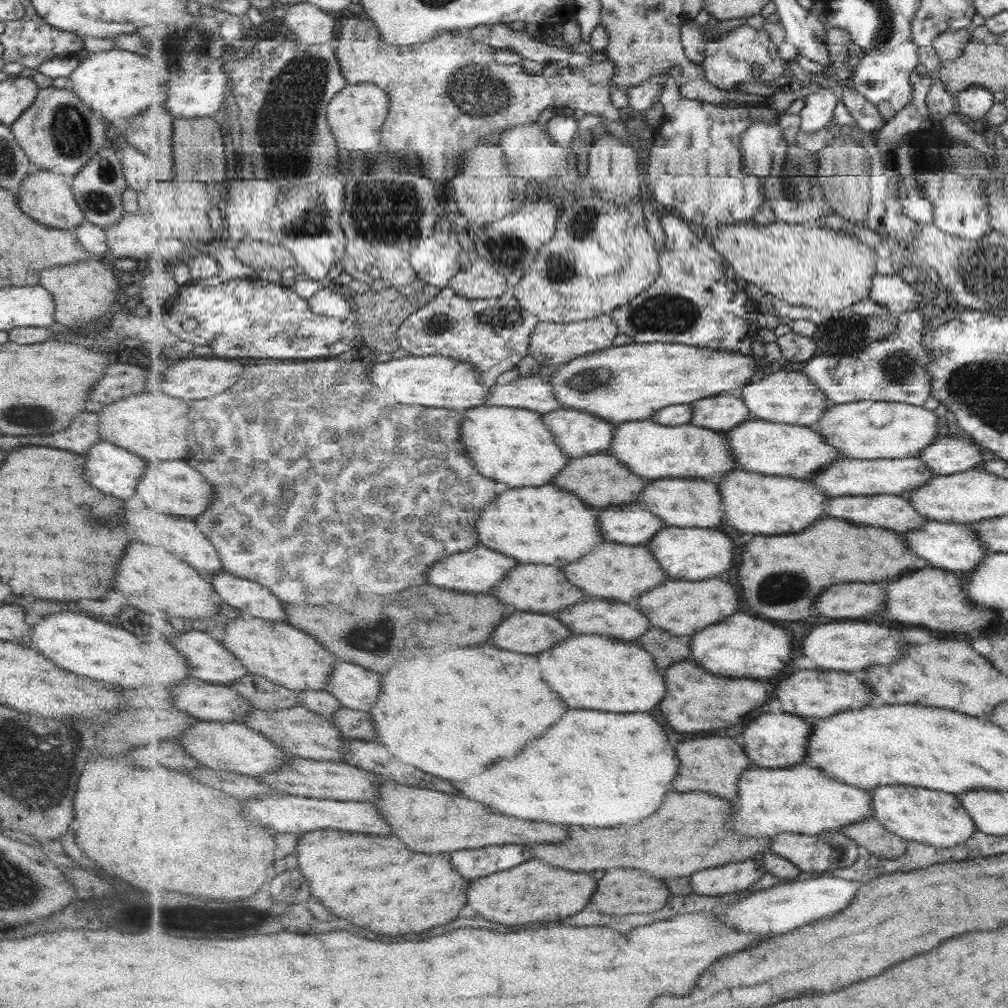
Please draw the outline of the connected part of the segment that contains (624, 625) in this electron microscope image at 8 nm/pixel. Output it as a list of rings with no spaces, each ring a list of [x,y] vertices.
[[[587,598],[563,609],[555,616],[562,623],[565,623],[566,627],[569,627],[569,630],[573,633],[607,635],[632,642],[645,635],[652,627],[652,622],[649,622],[649,618],[645,618],[645,614],[641,610],[629,606],[629,603],[607,601],[605,599]]]

